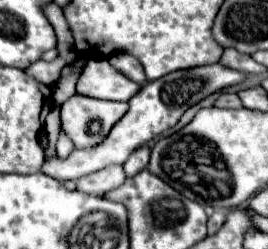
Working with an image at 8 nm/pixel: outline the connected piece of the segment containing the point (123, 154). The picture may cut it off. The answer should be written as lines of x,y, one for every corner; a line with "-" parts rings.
214,62
214,64
196,66
196,68
188,68
188,70
176,70
176,72
170,72
170,74
154,80
154,82
148,82
138,90
138,94
134,94
130,98
130,102
128,102
130,110
112,128
110,136
102,144
98,144
98,148
72,150
72,154
66,160
58,160
54,156
50,162
44,162
42,172
64,182
64,180
78,180
78,178
92,174
92,172
98,172
110,164
124,164
136,148
146,146
152,138
156,138
158,134
162,134
168,128
172,128
190,106
198,104
200,100
204,100
206,96
210,96
222,88
240,84
244,78
246,78
244,72
228,68
220,62

